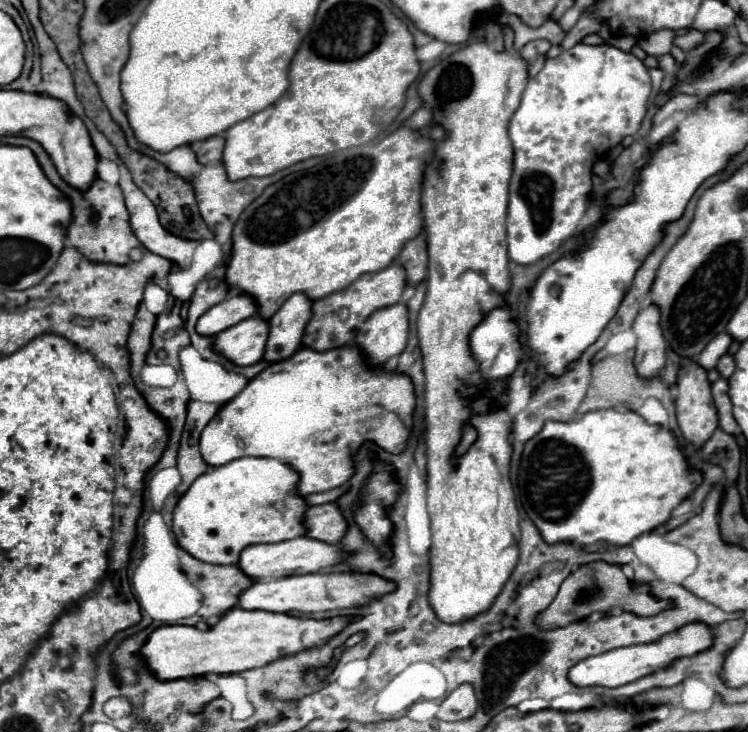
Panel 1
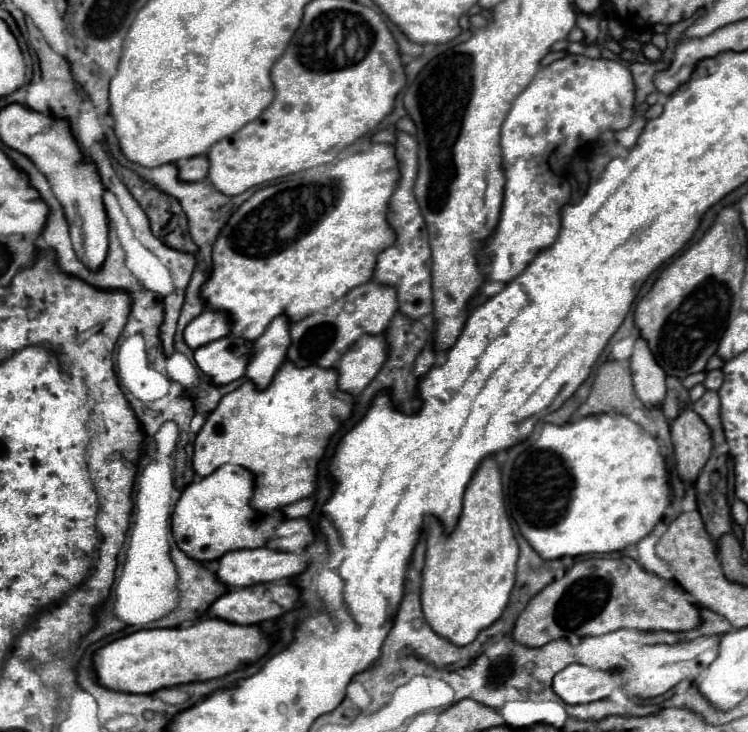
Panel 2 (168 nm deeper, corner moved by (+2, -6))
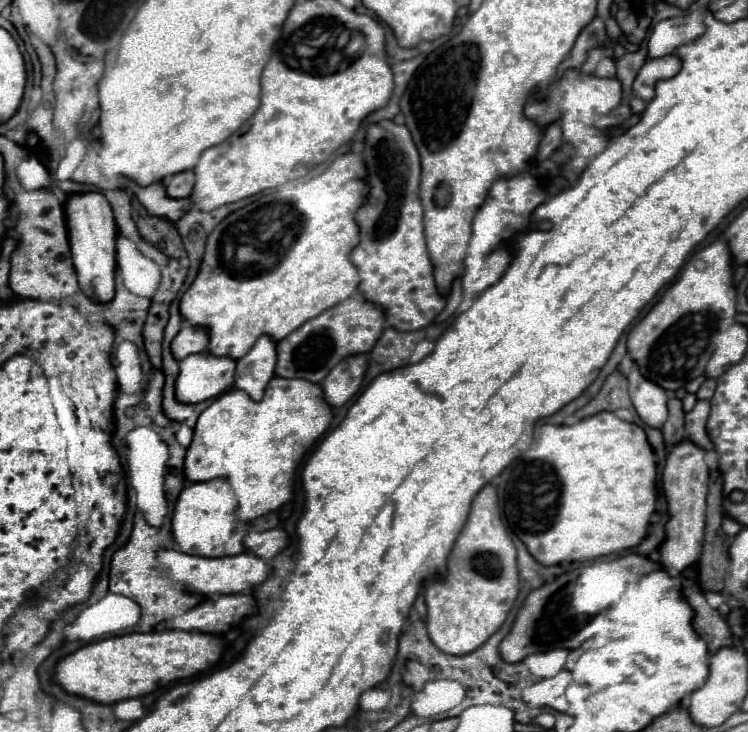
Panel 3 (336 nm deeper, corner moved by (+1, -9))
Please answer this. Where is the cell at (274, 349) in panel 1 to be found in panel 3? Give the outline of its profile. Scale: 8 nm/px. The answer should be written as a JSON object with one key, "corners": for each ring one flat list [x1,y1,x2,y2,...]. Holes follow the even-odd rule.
{"corners":[[263,334,255,342,255,346,243,358,239,358,235,388,245,390,247,394,251,394,251,398,255,398,255,402,259,402,259,398,263,398,267,382,275,374,275,354,277,354,275,340]]}

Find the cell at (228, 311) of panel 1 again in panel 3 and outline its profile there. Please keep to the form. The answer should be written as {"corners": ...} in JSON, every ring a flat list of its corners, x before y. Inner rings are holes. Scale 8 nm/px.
{"corners":[[185,324,179,334,175,336,175,340,171,342,171,350,175,354,177,360,183,360,189,354,197,354,197,352,205,352,209,346,209,332,203,326,191,326]]}

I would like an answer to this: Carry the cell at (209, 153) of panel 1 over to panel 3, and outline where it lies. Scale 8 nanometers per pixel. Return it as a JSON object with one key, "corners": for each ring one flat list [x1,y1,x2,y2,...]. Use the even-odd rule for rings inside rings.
{"corners":[[185,170,185,172,179,172,179,174,171,174,163,180,163,184,165,184,167,194,171,198,187,198,193,190,193,184,195,184,195,172]]}

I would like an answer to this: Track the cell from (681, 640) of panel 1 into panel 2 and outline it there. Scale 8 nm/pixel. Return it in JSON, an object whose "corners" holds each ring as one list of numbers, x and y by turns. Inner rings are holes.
{"corners":[[568,665,552,679,552,691,568,705,600,701,608,695,604,677,586,665]]}

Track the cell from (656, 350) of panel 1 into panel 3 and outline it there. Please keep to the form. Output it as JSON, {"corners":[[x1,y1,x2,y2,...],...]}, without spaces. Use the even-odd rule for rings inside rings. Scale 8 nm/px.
{"corners":[[633,364,627,380,629,380,631,402,633,402,639,418,647,426,661,428,667,418,667,392,659,384,647,380,639,372,637,364]]}

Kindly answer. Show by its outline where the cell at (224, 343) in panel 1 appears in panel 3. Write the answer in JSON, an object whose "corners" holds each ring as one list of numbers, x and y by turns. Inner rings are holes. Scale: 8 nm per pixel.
{"corners":[[199,352,179,362,179,376,175,382,175,394,179,402,195,404,215,398,229,390,235,380,237,362,229,356,213,356]]}

